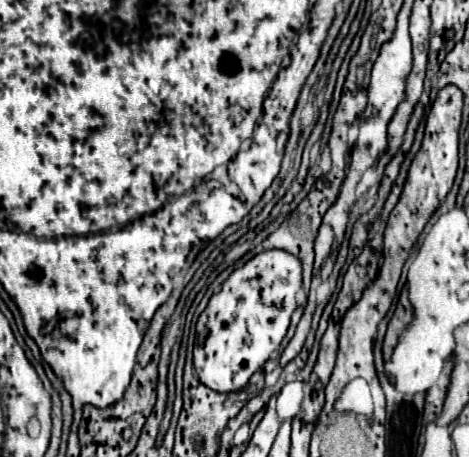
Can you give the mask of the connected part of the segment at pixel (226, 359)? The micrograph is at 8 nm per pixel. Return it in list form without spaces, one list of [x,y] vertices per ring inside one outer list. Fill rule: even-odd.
[[[266,250],[256,254],[244,266],[236,268],[228,280],[222,284],[222,290],[214,294],[208,302],[208,308],[202,312],[196,328],[196,344],[194,344],[194,372],[204,386],[216,392],[232,392],[242,390],[250,376],[264,366],[264,362],[278,350],[286,330],[290,326],[290,316],[296,310],[296,292],[302,286],[302,264],[296,256],[284,250]]]

